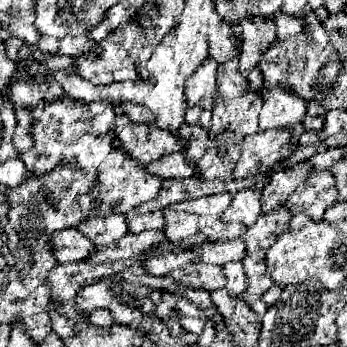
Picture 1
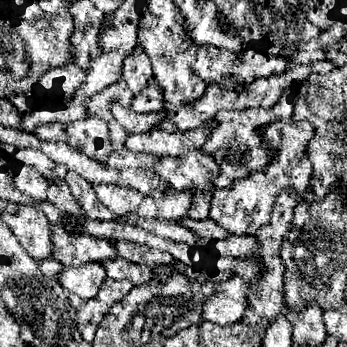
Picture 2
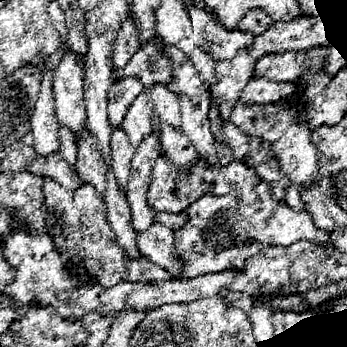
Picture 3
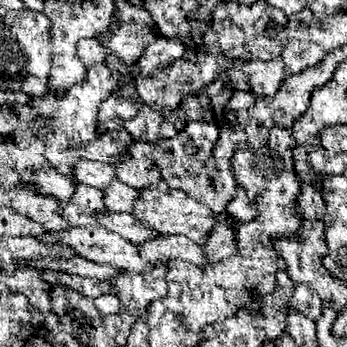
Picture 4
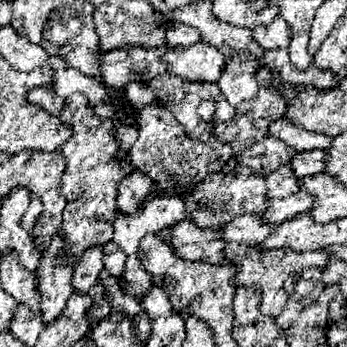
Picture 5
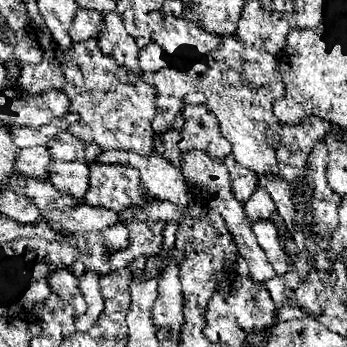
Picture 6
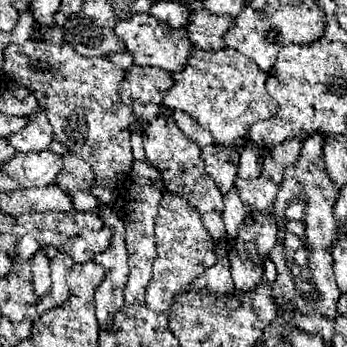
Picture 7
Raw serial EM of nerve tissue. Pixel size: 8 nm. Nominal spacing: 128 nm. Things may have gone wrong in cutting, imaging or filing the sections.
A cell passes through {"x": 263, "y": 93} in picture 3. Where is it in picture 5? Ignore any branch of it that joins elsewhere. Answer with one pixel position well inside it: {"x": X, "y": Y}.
{"x": 176, "y": 34}

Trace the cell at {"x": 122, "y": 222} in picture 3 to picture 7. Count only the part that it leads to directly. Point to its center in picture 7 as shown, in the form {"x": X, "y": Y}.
{"x": 51, "y": 198}

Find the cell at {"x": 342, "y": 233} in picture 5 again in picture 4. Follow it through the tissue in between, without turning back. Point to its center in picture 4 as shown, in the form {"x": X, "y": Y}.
{"x": 95, "y": 244}

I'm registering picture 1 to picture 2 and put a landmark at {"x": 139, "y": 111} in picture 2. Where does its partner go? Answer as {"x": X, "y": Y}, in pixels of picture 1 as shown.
{"x": 202, "y": 113}

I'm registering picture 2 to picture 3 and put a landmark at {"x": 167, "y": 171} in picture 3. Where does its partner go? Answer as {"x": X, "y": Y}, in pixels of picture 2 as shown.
{"x": 160, "y": 182}

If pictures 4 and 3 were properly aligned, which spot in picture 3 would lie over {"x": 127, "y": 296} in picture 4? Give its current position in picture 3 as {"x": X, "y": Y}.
{"x": 50, "y": 152}

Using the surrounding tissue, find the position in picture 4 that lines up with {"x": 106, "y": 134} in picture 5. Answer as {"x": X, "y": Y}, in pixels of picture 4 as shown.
{"x": 258, "y": 144}

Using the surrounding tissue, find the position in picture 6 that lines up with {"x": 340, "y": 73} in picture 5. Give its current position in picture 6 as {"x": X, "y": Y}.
{"x": 23, "y": 70}

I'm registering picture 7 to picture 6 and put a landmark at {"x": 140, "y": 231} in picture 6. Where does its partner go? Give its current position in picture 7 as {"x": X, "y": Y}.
{"x": 114, "y": 227}

